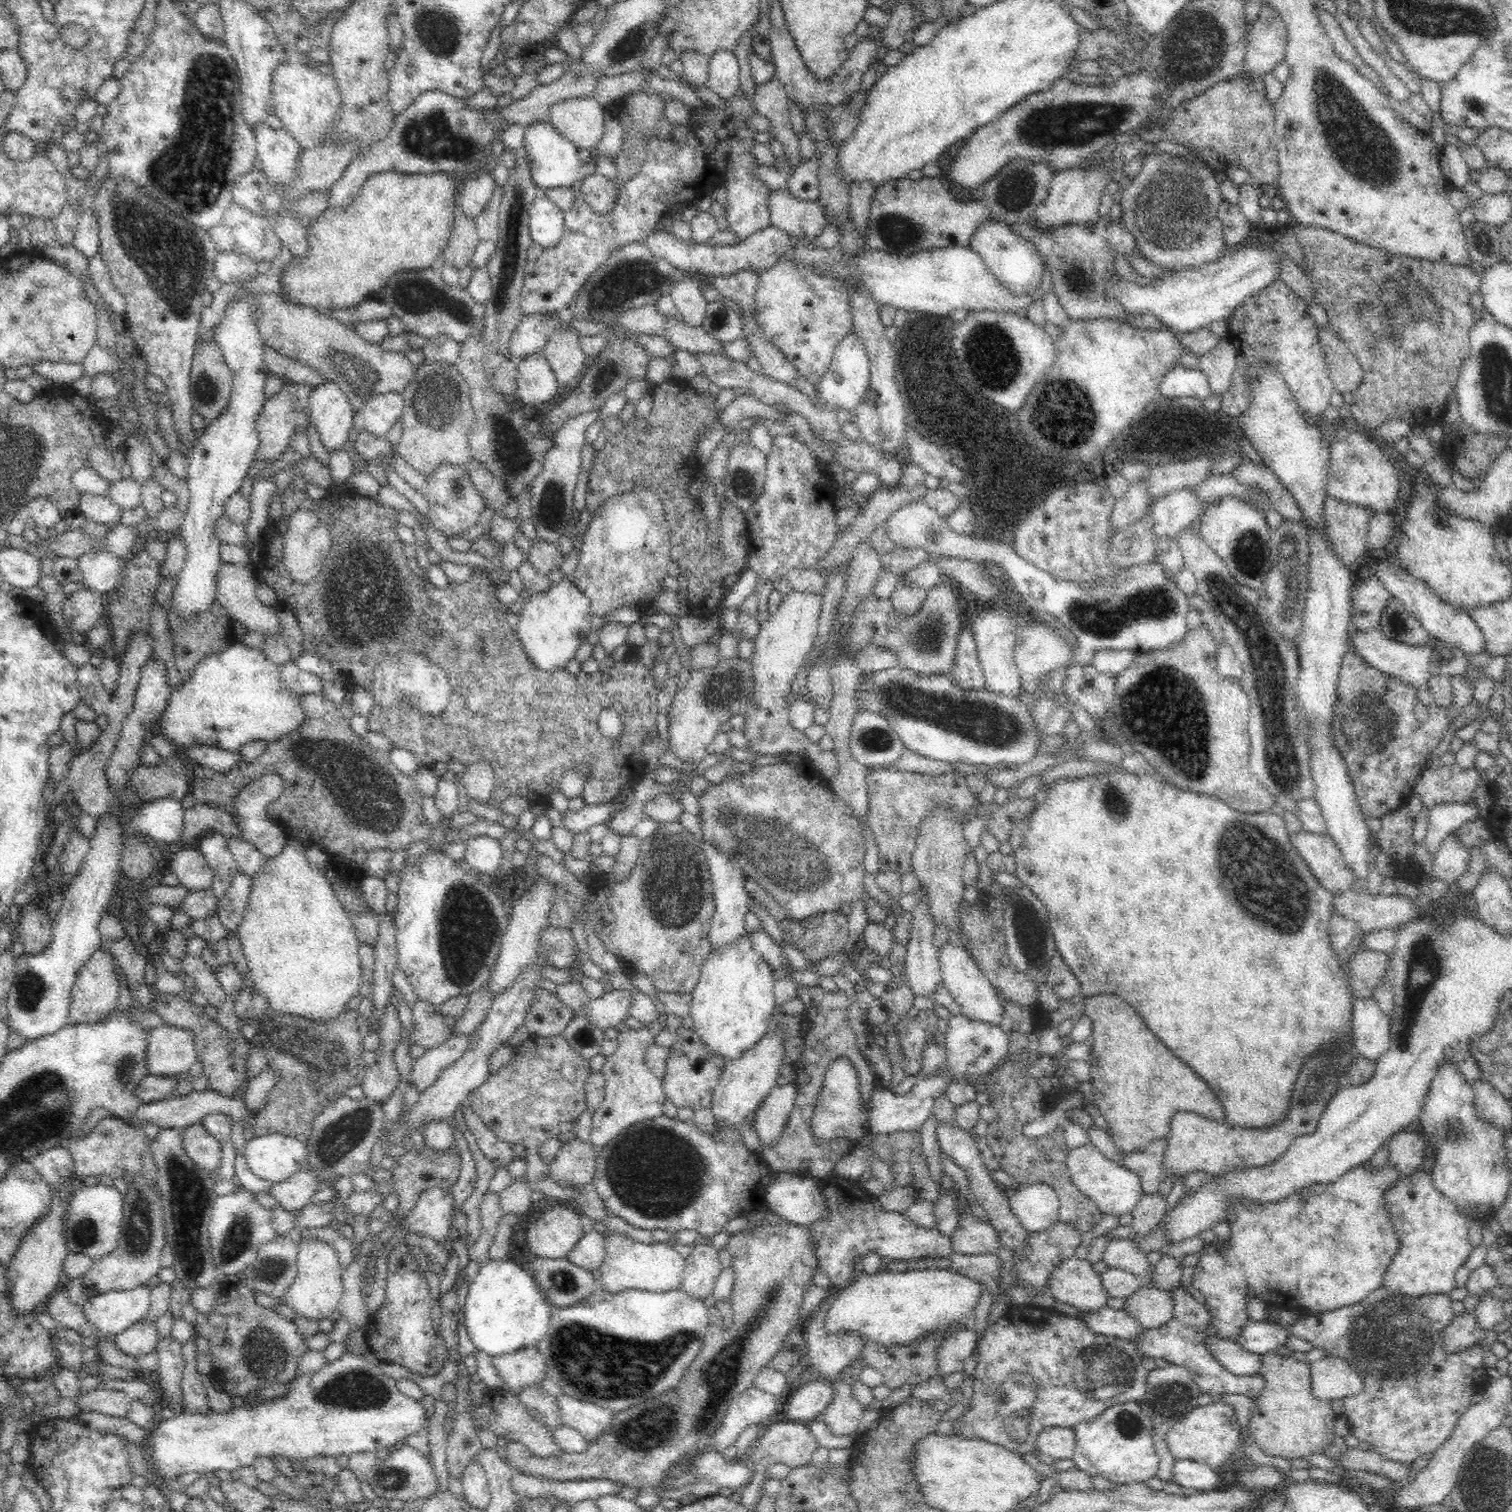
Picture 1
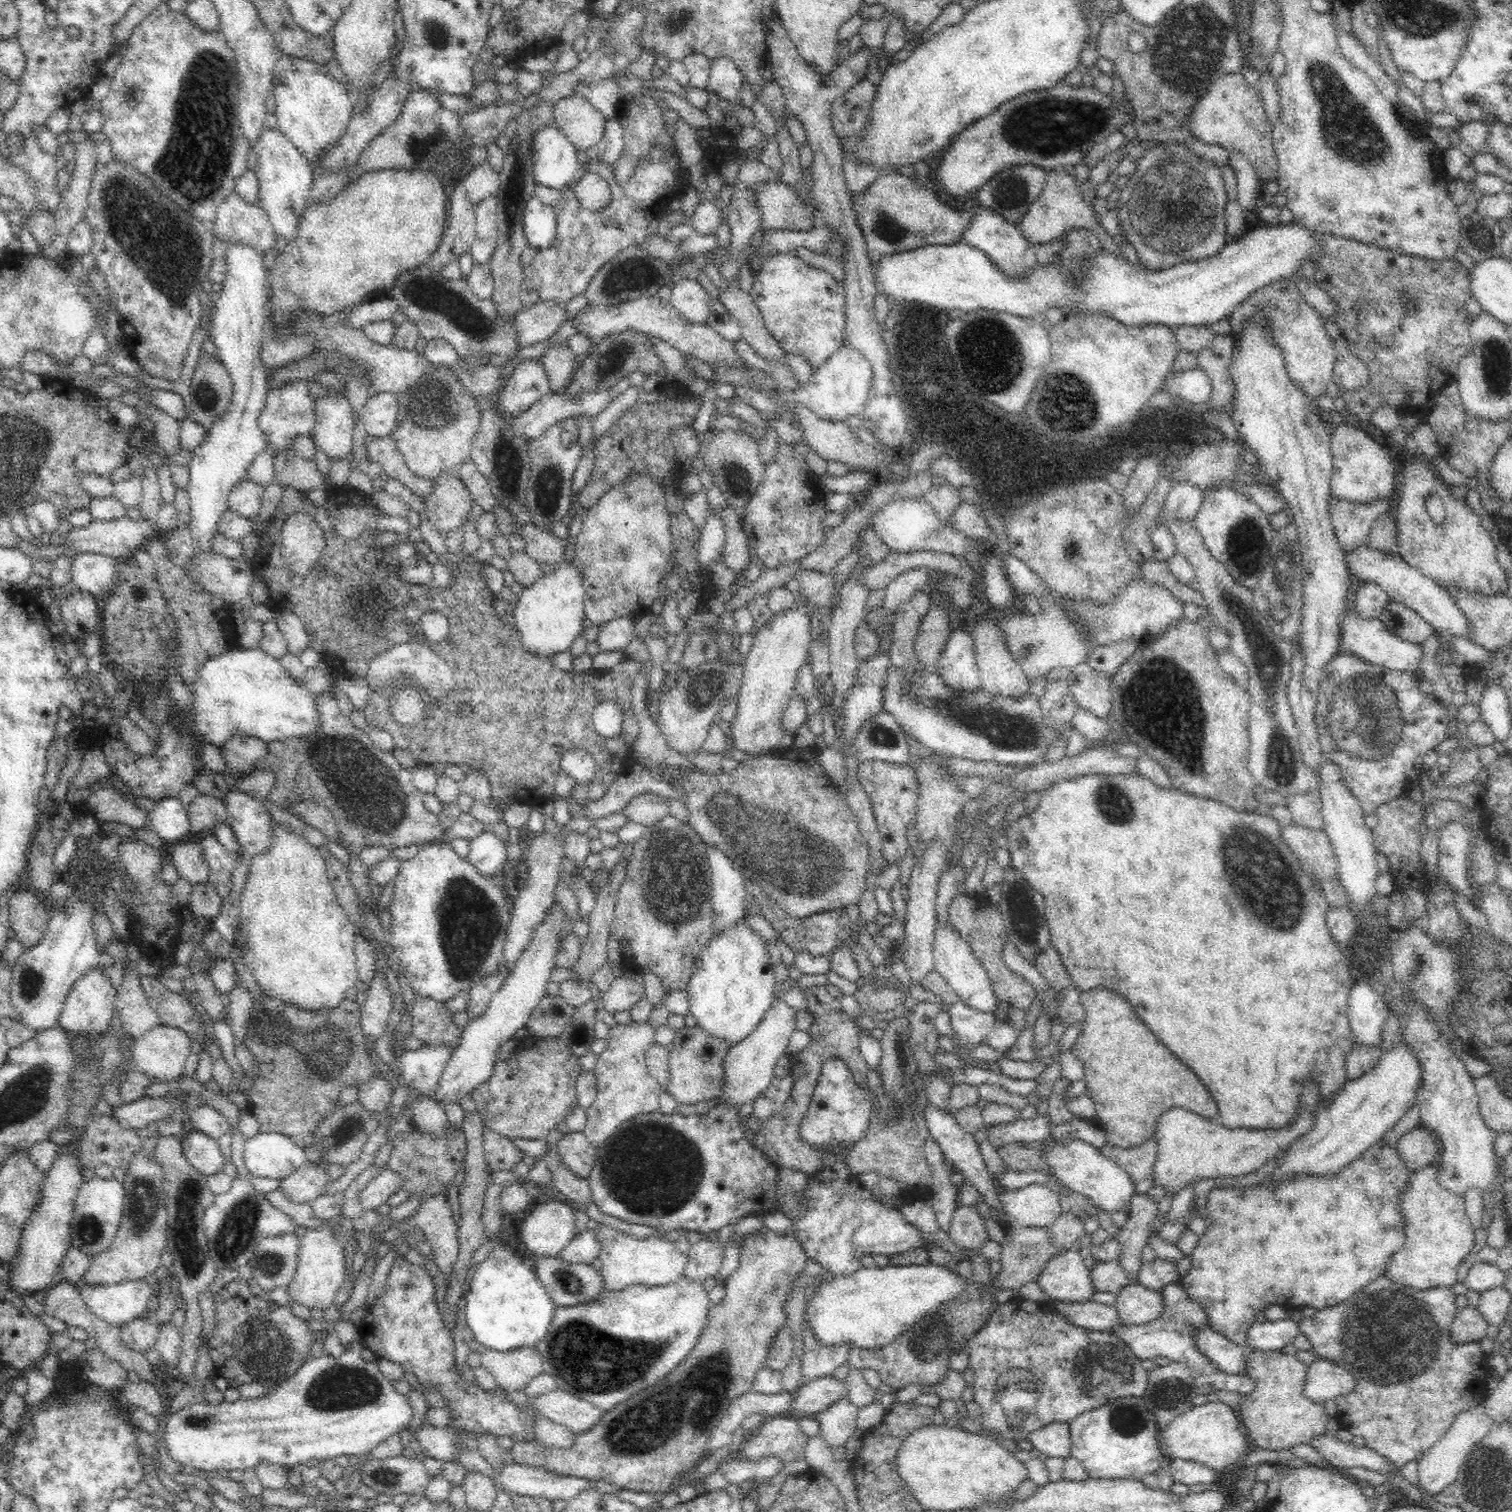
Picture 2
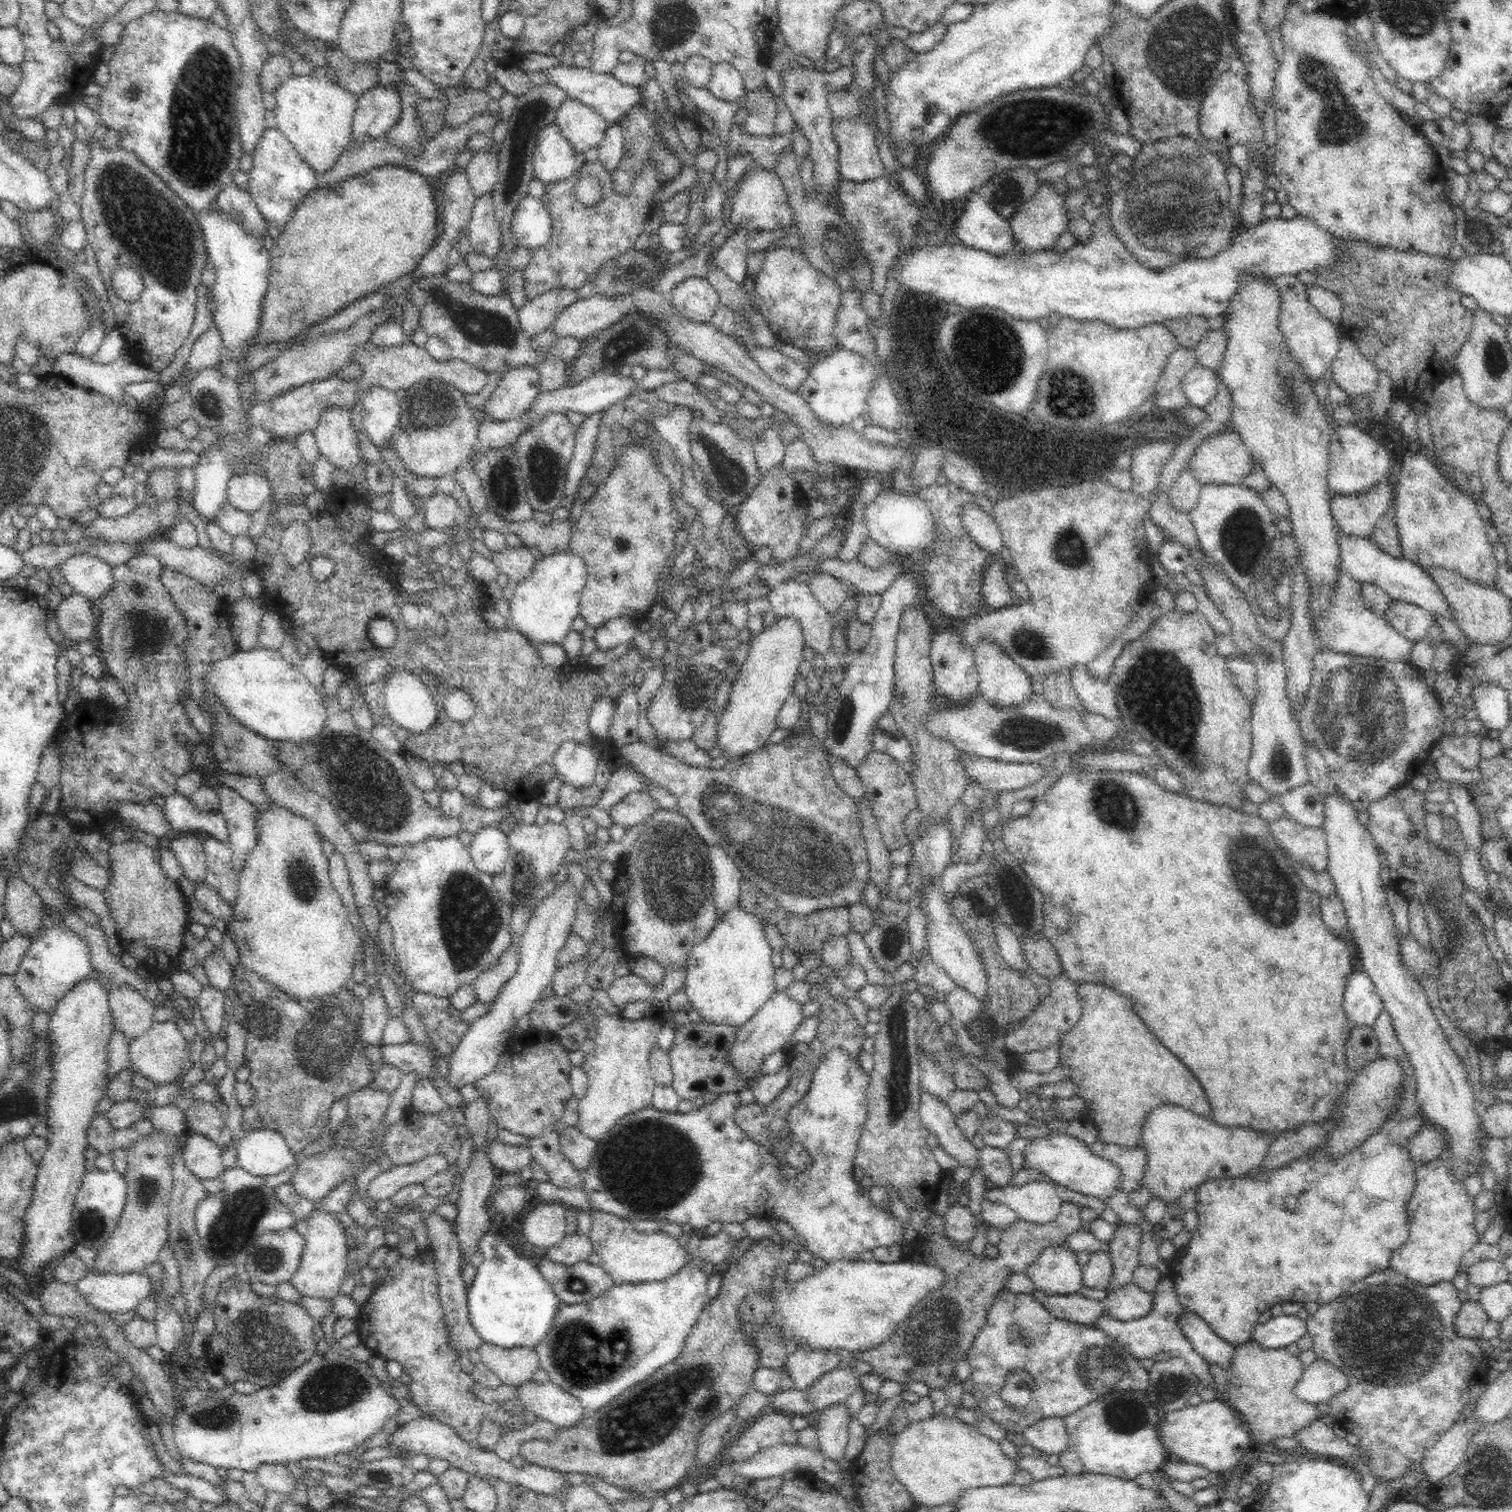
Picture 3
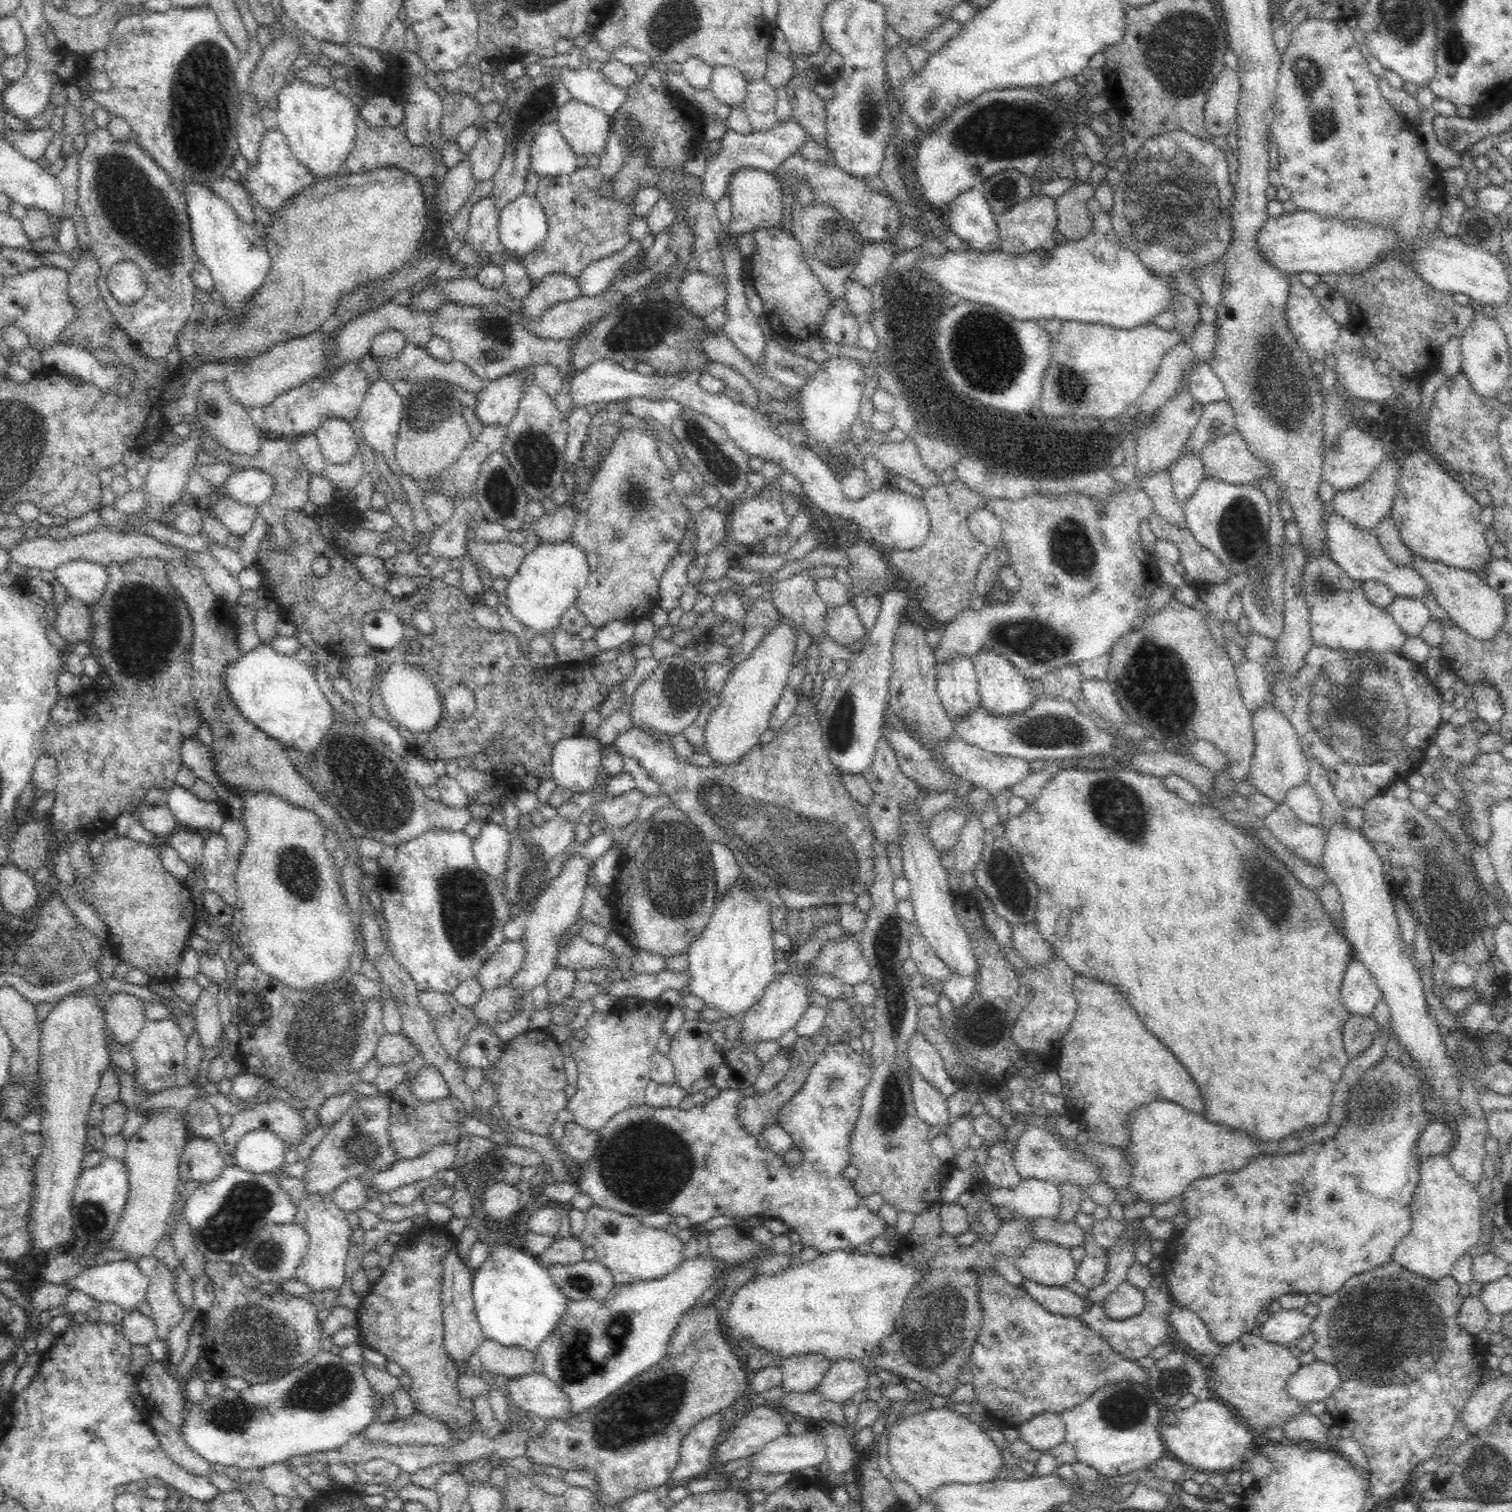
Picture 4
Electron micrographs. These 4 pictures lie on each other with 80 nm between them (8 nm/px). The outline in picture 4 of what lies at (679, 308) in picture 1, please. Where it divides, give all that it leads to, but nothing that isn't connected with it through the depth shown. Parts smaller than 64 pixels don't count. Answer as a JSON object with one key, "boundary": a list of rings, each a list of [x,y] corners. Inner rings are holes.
{"boundary":[[[698,269],[684,275],[676,291],[680,297],[680,305],[690,313],[690,316],[698,319],[706,320],[713,310],[725,306],[724,283],[714,277],[708,277]]]}

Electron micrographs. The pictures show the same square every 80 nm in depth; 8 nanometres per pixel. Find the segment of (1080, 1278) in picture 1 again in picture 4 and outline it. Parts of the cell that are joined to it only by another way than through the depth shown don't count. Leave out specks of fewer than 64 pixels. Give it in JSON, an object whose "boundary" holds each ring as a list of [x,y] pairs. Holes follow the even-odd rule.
{"boundary":[[[1050,1241],[1034,1243],[1015,1265],[1026,1281],[1042,1286],[1068,1288],[1076,1278],[1077,1264],[1070,1249]]]}

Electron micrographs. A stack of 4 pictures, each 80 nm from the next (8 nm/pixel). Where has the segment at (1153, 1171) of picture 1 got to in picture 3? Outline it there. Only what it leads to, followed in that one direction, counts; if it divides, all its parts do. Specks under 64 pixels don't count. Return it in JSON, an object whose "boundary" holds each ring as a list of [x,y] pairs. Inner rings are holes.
{"boundary":[[[1098,1141],[1091,1146],[1096,1156],[1102,1156],[1122,1171],[1122,1190],[1134,1193],[1144,1188],[1144,1174],[1148,1162],[1147,1150],[1142,1144],[1126,1148],[1117,1144],[1106,1144]]]}

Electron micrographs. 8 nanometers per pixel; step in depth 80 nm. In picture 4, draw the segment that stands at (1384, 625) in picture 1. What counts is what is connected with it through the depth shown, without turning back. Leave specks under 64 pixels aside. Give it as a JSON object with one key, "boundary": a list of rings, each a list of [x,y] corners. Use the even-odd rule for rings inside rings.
{"boundary":[[[1395,598],[1386,611],[1408,638],[1420,638],[1424,628],[1432,621],[1425,604],[1412,598]]]}

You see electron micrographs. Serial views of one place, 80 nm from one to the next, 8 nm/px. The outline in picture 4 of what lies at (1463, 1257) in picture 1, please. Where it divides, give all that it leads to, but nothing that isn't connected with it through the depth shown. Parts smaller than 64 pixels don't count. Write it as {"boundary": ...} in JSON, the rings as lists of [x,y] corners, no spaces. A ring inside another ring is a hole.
{"boundary":[[[1447,1154],[1431,1156],[1423,1160],[1419,1166],[1419,1184],[1410,1204],[1410,1208],[1412,1208],[1411,1228],[1393,1250],[1394,1263],[1408,1271],[1410,1275],[1432,1281],[1450,1276],[1454,1264],[1464,1257],[1470,1248],[1481,1241],[1484,1223],[1481,1222],[1480,1214],[1484,1202],[1476,1189],[1455,1172]]]}

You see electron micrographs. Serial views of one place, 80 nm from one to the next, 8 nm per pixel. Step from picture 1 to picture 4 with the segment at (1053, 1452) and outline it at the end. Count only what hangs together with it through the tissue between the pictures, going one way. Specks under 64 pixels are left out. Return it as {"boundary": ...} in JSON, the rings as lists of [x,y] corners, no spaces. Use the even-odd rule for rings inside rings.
{"boundary":[[[1039,1414],[1017,1430],[1021,1439],[1028,1442],[1033,1450],[1044,1452],[1065,1442],[1065,1424],[1059,1414]]]}

